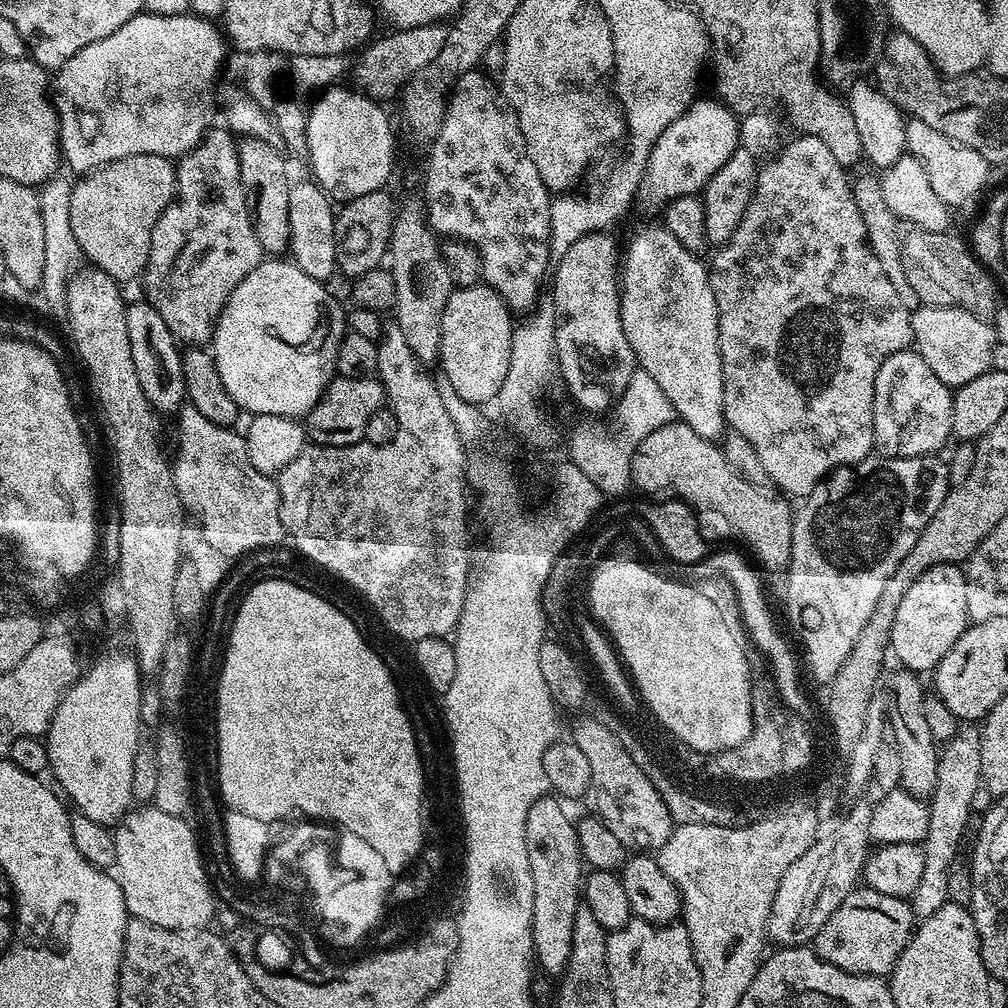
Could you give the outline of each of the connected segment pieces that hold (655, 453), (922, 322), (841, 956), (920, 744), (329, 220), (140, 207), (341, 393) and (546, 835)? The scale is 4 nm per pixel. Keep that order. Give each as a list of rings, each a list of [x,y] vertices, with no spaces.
[[[673,422],[654,430],[654,434],[646,434],[646,438],[642,438],[642,442],[636,446],[636,451],[630,457],[630,480],[634,488],[645,492],[648,498],[655,498],[657,501],[680,500],[688,504],[702,517],[704,523],[702,533],[706,541],[745,540],[760,555],[760,560],[766,567],[787,569],[792,537],[793,505],[788,505],[789,501],[783,495],[771,496],[768,493],[770,491],[756,488],[750,482],[744,481],[728,465],[723,451],[713,441],[704,440],[698,434],[694,434],[690,426],[682,422]]]
[[[923,305],[912,312],[912,342],[915,352],[942,378],[950,389],[974,382],[982,374],[993,371],[992,359],[997,346],[993,325],[982,318],[974,318],[961,308]]]
[[[857,886],[818,930],[814,947],[823,960],[838,966],[838,970],[884,978],[898,962],[913,931],[912,905],[907,899],[878,894],[878,890],[867,886]]]
[[[899,670],[890,684],[892,686],[892,704],[890,700],[890,712],[894,718],[890,720],[890,738],[898,750],[898,759],[900,760],[901,789],[920,799],[931,797],[937,784],[937,762],[939,760],[939,751],[937,741],[930,734],[927,725],[926,716],[923,713],[922,702],[926,695],[926,690],[922,688],[915,673],[907,670]]]
[[[296,180],[290,190],[290,242],[288,252],[292,263],[310,274],[310,278],[328,282],[332,275],[337,275],[336,266],[336,222],[337,213],[332,212],[333,201],[319,184],[308,180]]]
[[[134,154],[77,180],[70,194],[70,229],[83,259],[101,268],[111,280],[137,279],[148,261],[154,226],[176,195],[173,161],[158,154]]]
[[[337,375],[328,383],[318,403],[307,414],[307,439],[314,444],[325,444],[328,448],[359,444],[364,440],[370,418],[385,400],[384,386],[379,379],[363,380]]]
[[[545,794],[540,799],[534,802],[534,806],[530,806],[530,814],[526,814],[526,846],[528,847],[528,873],[532,875],[532,886],[530,895],[532,897],[532,951],[534,953],[535,963],[540,963],[540,968],[544,972],[549,972],[550,975],[559,977],[564,972],[568,958],[571,954],[571,942],[574,930],[574,918],[576,917],[576,910],[582,902],[582,861],[580,858],[580,847],[578,846],[578,834],[576,833],[576,825],[573,817],[568,817],[564,813],[565,805],[561,803],[555,795]]]

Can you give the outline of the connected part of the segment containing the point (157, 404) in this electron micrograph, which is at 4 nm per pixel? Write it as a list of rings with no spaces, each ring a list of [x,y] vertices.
[[[147,302],[139,303],[129,303],[126,307],[126,334],[130,334],[130,354],[134,354],[134,370],[138,370],[138,382],[142,386],[142,394],[146,394],[146,398],[152,403],[153,409],[160,414],[172,411],[175,413],[186,400],[184,375],[180,361],[182,352],[178,347],[176,337],[166,326],[162,314],[158,314],[158,310],[154,310],[154,306],[150,306]]]

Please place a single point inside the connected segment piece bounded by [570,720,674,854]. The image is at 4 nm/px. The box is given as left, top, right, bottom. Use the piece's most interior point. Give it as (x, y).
(622, 796)

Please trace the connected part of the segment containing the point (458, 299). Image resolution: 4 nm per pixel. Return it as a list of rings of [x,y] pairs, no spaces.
[[[483,282],[476,283],[474,285],[466,286],[465,288],[453,287],[450,298],[446,302],[446,310],[442,314],[442,346],[440,347],[440,358],[438,361],[439,367],[444,367],[444,376],[448,379],[448,384],[453,388],[455,399],[465,400],[471,404],[477,406],[485,406],[497,399],[502,390],[502,382],[506,382],[506,370],[510,370],[510,342],[512,341],[512,329],[514,327],[514,313],[511,308],[508,307],[508,303],[494,291],[493,288],[489,288],[487,284]]]

